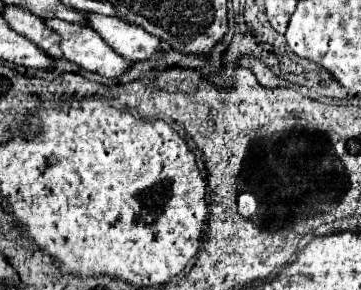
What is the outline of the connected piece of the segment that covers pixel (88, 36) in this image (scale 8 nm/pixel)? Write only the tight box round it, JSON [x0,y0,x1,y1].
[43,19,131,79]

